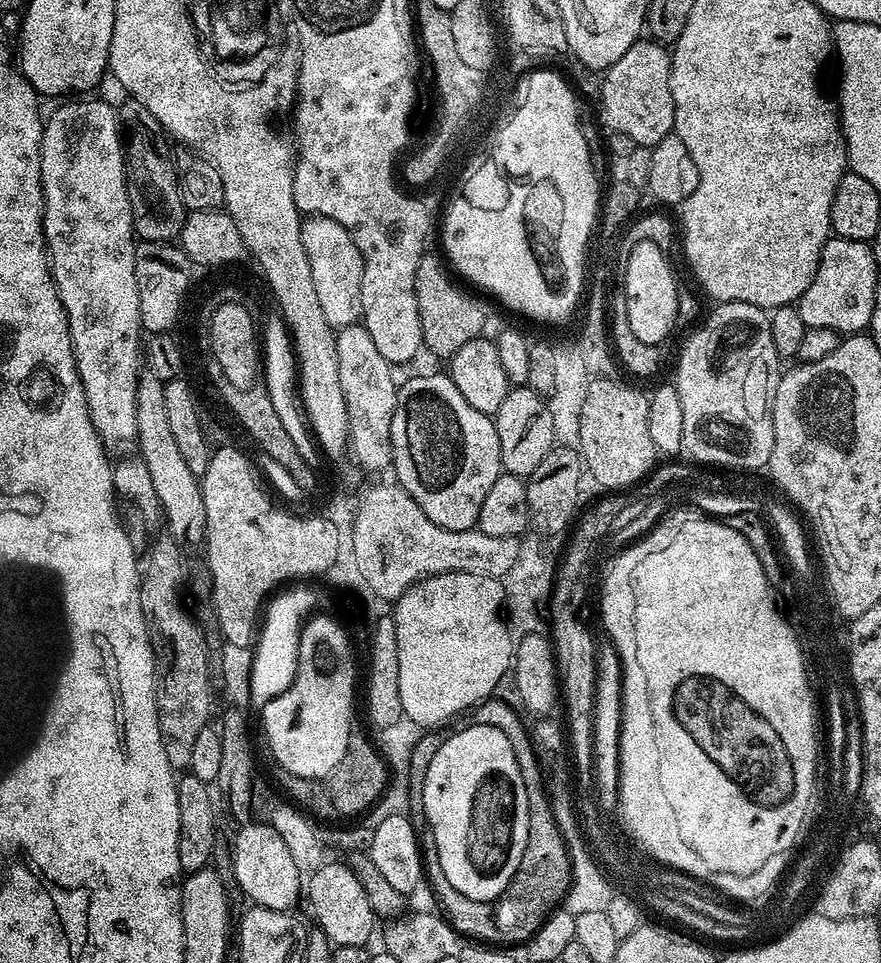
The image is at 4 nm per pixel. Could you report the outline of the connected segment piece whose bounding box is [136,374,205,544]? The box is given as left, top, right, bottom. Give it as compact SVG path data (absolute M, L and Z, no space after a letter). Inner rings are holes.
M151 374L140 377L140 385L136 391L138 402L138 456L144 460L150 472L154 491L162 509L163 519L166 518L166 530L179 542L189 540L196 544L205 539L204 534L204 499L200 493L200 481L190 474L190 466L182 459L174 443L174 433L170 430L170 422L166 415L165 381Z

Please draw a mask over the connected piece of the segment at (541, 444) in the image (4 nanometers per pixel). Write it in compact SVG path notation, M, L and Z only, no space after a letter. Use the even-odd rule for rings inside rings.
M509 387L506 398L502 398L502 406L498 406L498 410L494 414L498 430L500 467L503 471L526 478L557 443L556 420L552 417L547 403L549 401L536 393L533 388Z

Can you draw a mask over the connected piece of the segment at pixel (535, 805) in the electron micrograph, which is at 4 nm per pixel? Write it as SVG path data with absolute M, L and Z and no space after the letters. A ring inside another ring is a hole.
M496 704L490 717L492 727L500 728L502 734L510 738L510 746L514 750L514 758L526 786L530 826L526 830L526 850L522 850L522 862L518 862L514 878L508 883L499 900L489 902L471 900L466 898L466 894L454 890L454 886L450 886L450 881L446 879L446 874L442 874L442 862L437 862L436 868L422 868L426 884L432 887L432 892L440 903L439 911L448 924L461 937L472 942L483 942L488 946L523 945L531 940L532 935L546 922L546 918L563 905L564 897L572 884L567 843L559 832L558 822L551 812L551 802L544 792L543 778L533 748L533 737L528 728L524 729L524 724L520 721L521 713L517 712L508 704Z

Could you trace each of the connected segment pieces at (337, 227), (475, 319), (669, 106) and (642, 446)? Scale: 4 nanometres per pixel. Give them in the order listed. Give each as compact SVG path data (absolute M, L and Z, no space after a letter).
M310 216L300 221L302 246L306 246L306 258L310 258L310 274L314 274L314 290L326 322L333 330L357 323L361 319L360 295L364 277L364 259L354 238L338 222L325 216Z
M426 254L418 262L418 270L414 274L414 290L418 298L418 318L422 322L424 348L436 356L451 358L455 352L462 350L462 346L466 346L466 342L477 339L483 333L480 331L484 328L484 308L471 296L473 293L467 287L459 288L448 277L449 269L442 263L441 257L437 256Z
M651 38L636 41L602 76L604 124L636 146L651 146L674 132L674 98L670 94L672 57L663 43Z
M616 378L591 379L587 384L588 393L582 398L578 409L580 421L576 424L576 436L580 439L578 451L582 457L583 467L604 487L604 490L620 490L639 485L656 467L658 453L650 439L648 423L648 396L628 384L619 384Z

